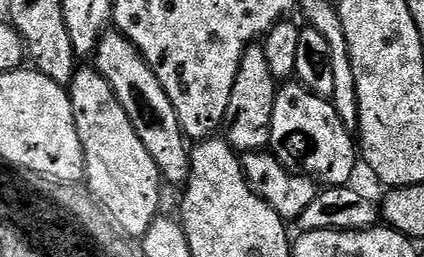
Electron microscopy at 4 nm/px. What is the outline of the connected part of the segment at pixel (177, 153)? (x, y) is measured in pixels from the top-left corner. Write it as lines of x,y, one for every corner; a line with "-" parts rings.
109,30
101,36
92,60
96,71
110,82
118,102
137,131
138,138
157,163
161,177
167,183
169,180
172,184
180,184
179,186
187,185
190,148
186,143
184,131
180,129
178,114
162,82
158,82
154,70
146,62
146,58
142,58
134,42
130,42
130,38
120,32

